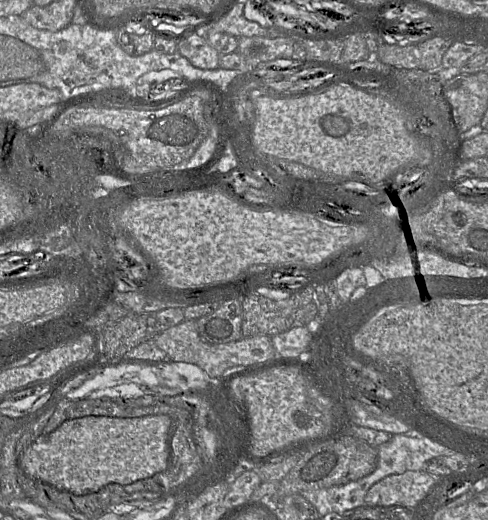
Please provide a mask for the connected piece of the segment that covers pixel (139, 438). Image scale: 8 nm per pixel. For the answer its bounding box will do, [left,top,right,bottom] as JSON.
[19,415,172,495]

